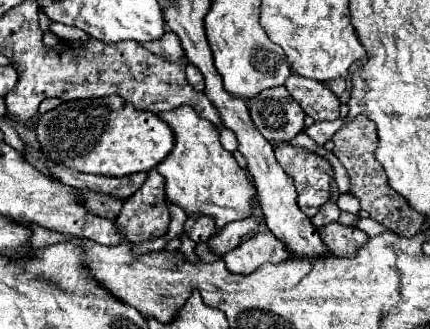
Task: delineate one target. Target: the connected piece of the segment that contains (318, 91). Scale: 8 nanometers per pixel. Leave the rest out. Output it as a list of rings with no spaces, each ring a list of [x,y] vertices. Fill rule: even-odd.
[[[291,75],[285,83],[291,97],[301,105],[301,109],[315,121],[335,121],[339,119],[339,99],[317,81],[309,81],[301,75]]]

